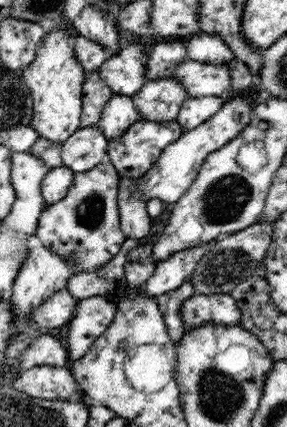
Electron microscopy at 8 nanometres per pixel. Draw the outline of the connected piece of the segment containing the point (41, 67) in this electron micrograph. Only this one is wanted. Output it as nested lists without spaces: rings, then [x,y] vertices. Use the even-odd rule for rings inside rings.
[[[60,25],[46,34],[42,48],[36,52],[34,60],[24,70],[23,78],[33,98],[32,127],[38,131],[39,138],[48,139],[48,142],[62,144],[74,131],[78,131],[81,123],[83,84],[85,70],[78,62],[73,40],[73,29]]]

